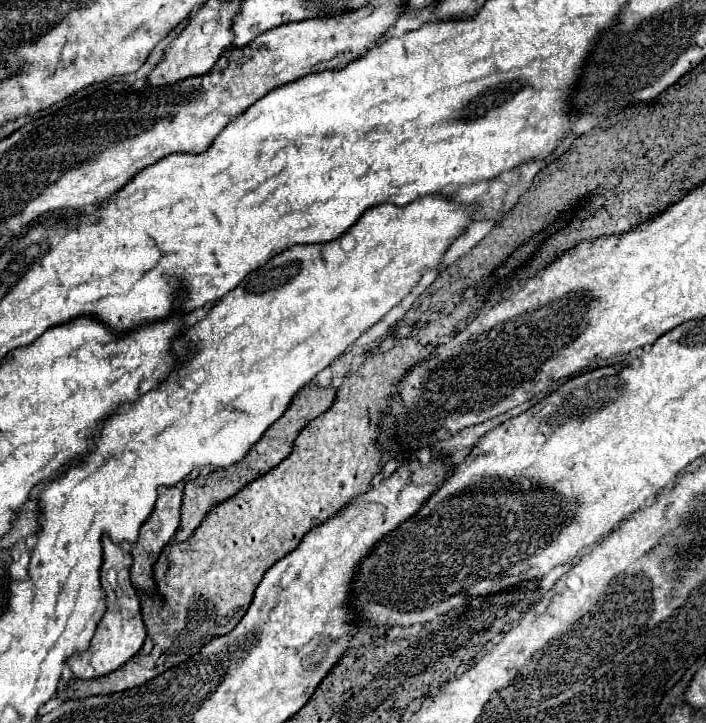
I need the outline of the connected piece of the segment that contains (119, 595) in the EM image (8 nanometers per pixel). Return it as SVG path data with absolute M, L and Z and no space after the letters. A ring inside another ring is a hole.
M103 538L103 552L105 552L105 560L103 560L103 568L101 568L101 584L107 592L107 612L101 618L95 636L91 640L91 646L81 652L75 654L69 660L69 668L71 668L71 676L73 678L81 678L81 680L93 680L99 676L107 676L111 672L115 672L117 668L121 668L127 660L131 660L131 656L135 656L139 652L139 648L143 646L143 640L147 636L145 624L141 620L141 606L139 606L139 594L131 582L131 556L125 554L117 544L113 544L109 538ZM115 568L119 572L119 580L117 586L111 586L105 578L105 572Z

